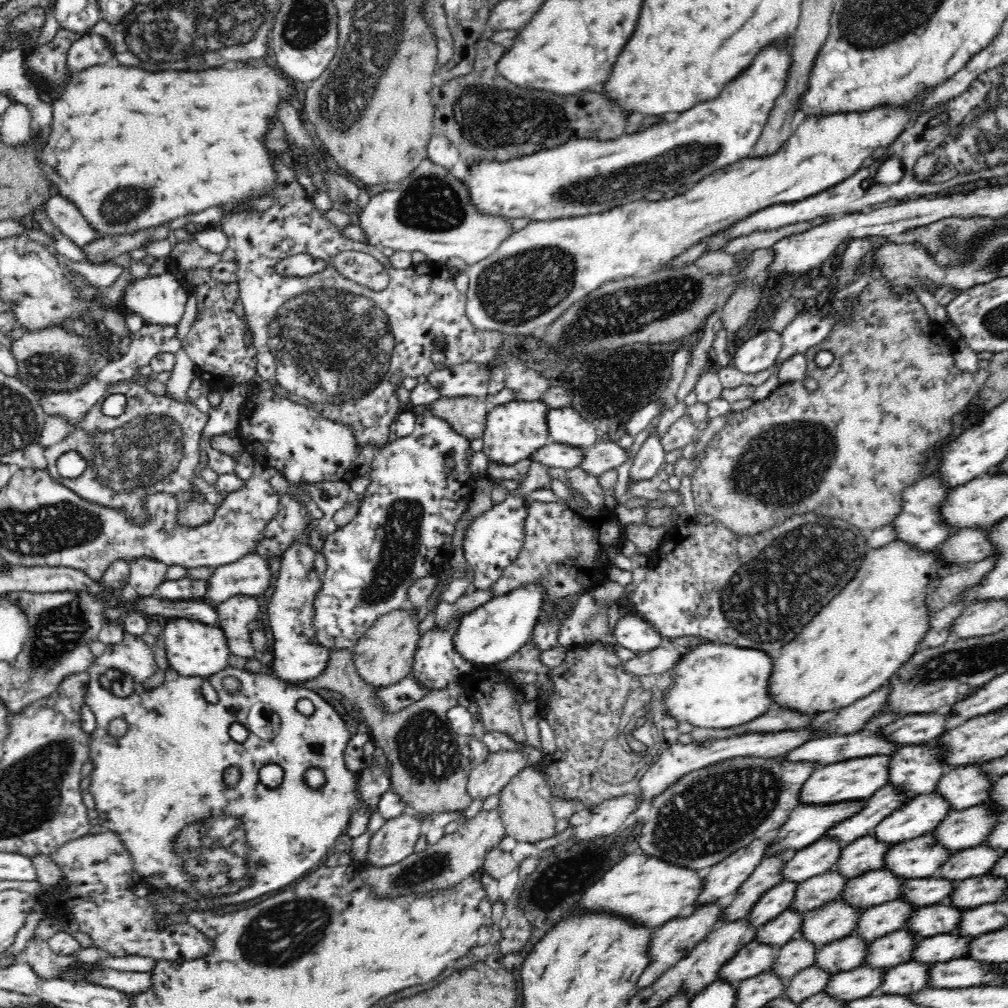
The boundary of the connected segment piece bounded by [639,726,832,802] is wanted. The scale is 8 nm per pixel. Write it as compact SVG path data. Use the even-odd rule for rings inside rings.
M798 728L798 730L778 730L778 732L752 732L746 731L729 737L714 737L713 739L696 741L684 744L679 741L673 746L659 751L660 758L648 768L639 778L641 787L640 797L642 802L651 801L670 784L675 783L687 772L695 771L710 764L716 764L720 760L738 758L738 756L758 756L758 758L770 758L770 756L786 756L792 750L800 748L802 744L816 740L816 738L828 738L832 736L826 728Z

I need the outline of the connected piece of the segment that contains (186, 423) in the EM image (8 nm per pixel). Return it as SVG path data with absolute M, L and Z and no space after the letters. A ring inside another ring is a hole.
M136 380L111 383L72 433L44 449L46 469L54 480L86 502L121 510L134 524L146 524L150 520L146 498L164 492L177 500L178 516L188 516L178 518L178 522L186 528L196 528L212 520L215 514L215 505L208 502L197 482L192 480L202 460L201 441L208 419L208 413L201 412L192 403L148 392ZM110 394L126 397L125 410L118 417L106 417L100 412L102 402ZM66 452L77 452L86 461L84 472L74 478L60 475L56 468L58 458Z

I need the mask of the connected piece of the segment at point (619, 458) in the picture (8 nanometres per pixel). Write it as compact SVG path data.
M600 441L592 445L592 448L583 449L583 457L577 467L584 474L600 478L604 472L618 468L626 460L626 451L616 442Z

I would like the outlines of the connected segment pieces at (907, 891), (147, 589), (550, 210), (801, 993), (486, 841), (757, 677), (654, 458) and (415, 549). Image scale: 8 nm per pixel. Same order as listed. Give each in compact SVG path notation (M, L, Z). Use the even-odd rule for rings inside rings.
M940 876L906 879L900 898L908 899L918 907L942 903L956 890L956 881Z
M139 556L130 559L128 563L128 583L132 585L140 597L151 596L155 588L167 579L168 566L162 561L148 556Z
M766 48L738 80L730 82L730 86L722 90L720 96L682 111L674 122L664 120L646 127L645 130L626 133L614 140L570 140L558 148L534 152L532 156L522 156L506 162L482 160L480 164L474 164L468 169L470 176L465 183L470 189L470 199L483 214L544 221L606 212L606 209L641 200L647 192L674 191L682 184L692 186L717 168L748 157L765 127L774 100L785 87L790 61L786 50Z
M814 964L811 968L800 971L792 979L786 981L785 996L800 1004L810 996L826 990L832 976L830 971Z
M482 808L474 818L464 819L459 825L456 832L443 835L435 845L427 847L424 851L412 853L396 864L385 867L369 866L364 868L360 876L380 897L406 896L458 884L467 875L474 875L479 869L483 869L486 854L494 848L499 848L499 844L507 836L505 823L498 808L487 811Z
M702 643L695 649L688 649L675 669L678 669L675 679L663 703L678 722L730 730L766 714L774 704L770 692L774 658L763 650Z
M653 431L639 447L628 473L629 482L655 478L660 464L665 462L666 452L662 450L660 439L658 431Z
M424 407L416 411L415 429L414 432L410 433L410 436L397 438L375 451L370 465L370 472L368 473L370 484L366 486L364 492L359 494L359 503L353 519L342 528L337 528L333 533L329 534L321 548L322 556L326 558L327 569L325 583L322 584L322 590L318 592L318 596L314 600L314 607L316 607L314 628L318 641L324 644L326 648L330 648L330 650L353 648L380 615L385 615L393 610L414 607L408 600L406 589L420 576L436 574L436 571L439 571L446 561L449 562L451 560L452 550L450 549L450 544L452 542L454 524L464 514L468 502L472 499L473 485L477 480L470 471L470 461L473 455L472 449L470 449L470 441L470 439L462 436L458 431L454 431L454 428L446 419L436 415L432 409Z

